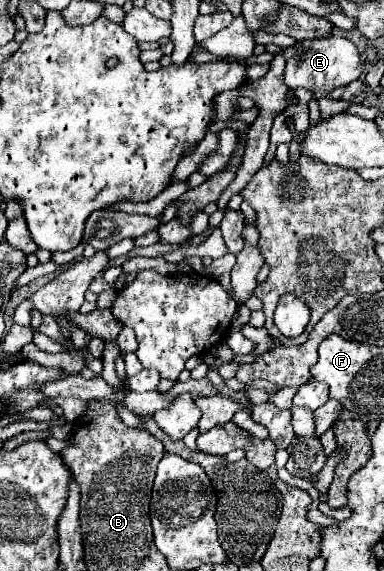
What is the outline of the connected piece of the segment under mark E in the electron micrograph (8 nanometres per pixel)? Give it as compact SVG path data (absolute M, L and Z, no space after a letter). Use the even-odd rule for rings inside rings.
M324 37L324 39L312 39L312 41L300 41L296 47L284 49L286 55L286 85L290 89L304 87L312 93L330 91L342 85L348 85L362 77L364 73L364 61L358 51L358 47L344 39L344 37Z

